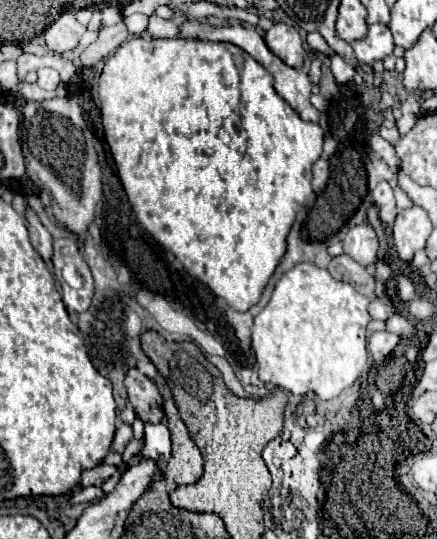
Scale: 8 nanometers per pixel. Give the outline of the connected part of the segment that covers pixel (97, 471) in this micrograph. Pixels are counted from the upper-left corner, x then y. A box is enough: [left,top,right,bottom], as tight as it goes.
[82,463,116,487]

